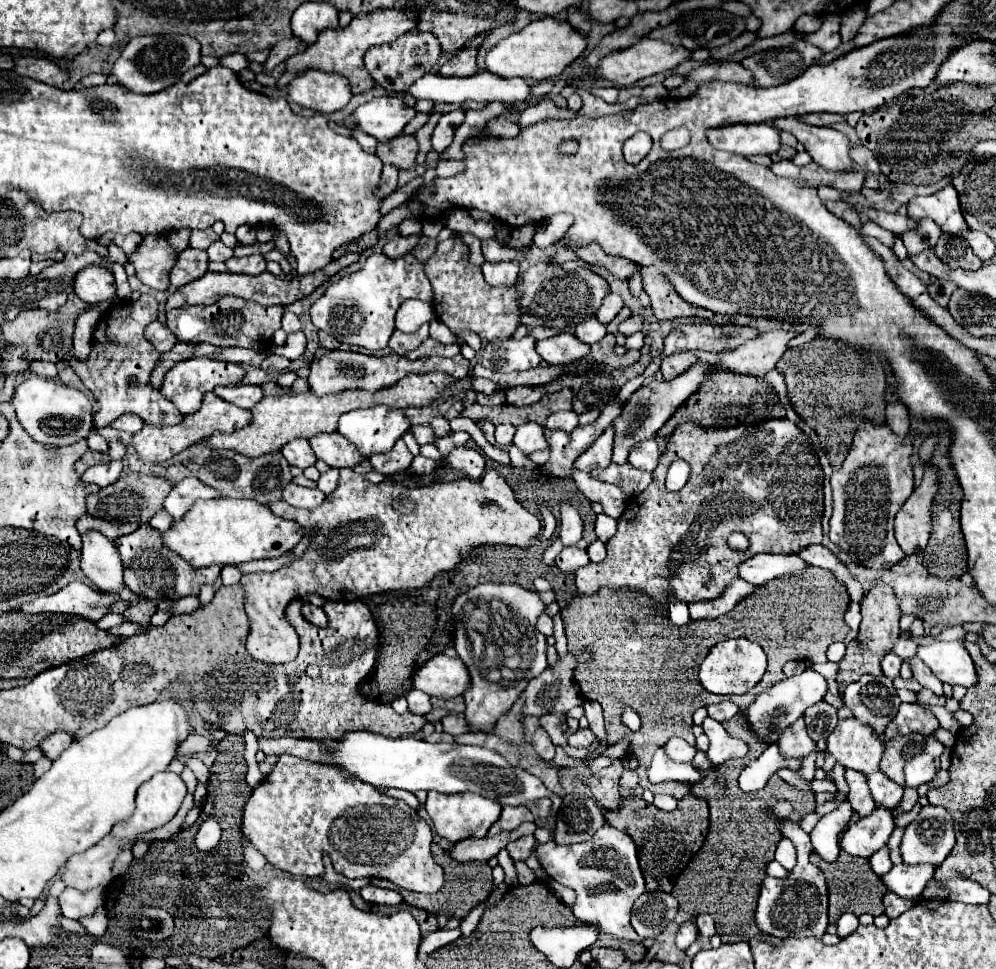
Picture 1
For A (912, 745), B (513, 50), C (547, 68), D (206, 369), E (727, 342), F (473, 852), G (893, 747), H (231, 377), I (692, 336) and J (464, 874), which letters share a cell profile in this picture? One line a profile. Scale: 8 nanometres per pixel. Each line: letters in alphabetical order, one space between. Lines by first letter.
A G
B C
D H
E I
F
J

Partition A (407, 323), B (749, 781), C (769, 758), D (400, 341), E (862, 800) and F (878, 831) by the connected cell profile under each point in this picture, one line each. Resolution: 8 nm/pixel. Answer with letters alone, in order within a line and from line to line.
A
B C
D
E
F

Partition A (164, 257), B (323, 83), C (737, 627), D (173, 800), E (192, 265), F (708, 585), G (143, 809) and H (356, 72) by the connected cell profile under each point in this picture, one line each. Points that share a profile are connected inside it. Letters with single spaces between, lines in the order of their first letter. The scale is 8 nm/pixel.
A
B
C
D G
E
F
H

